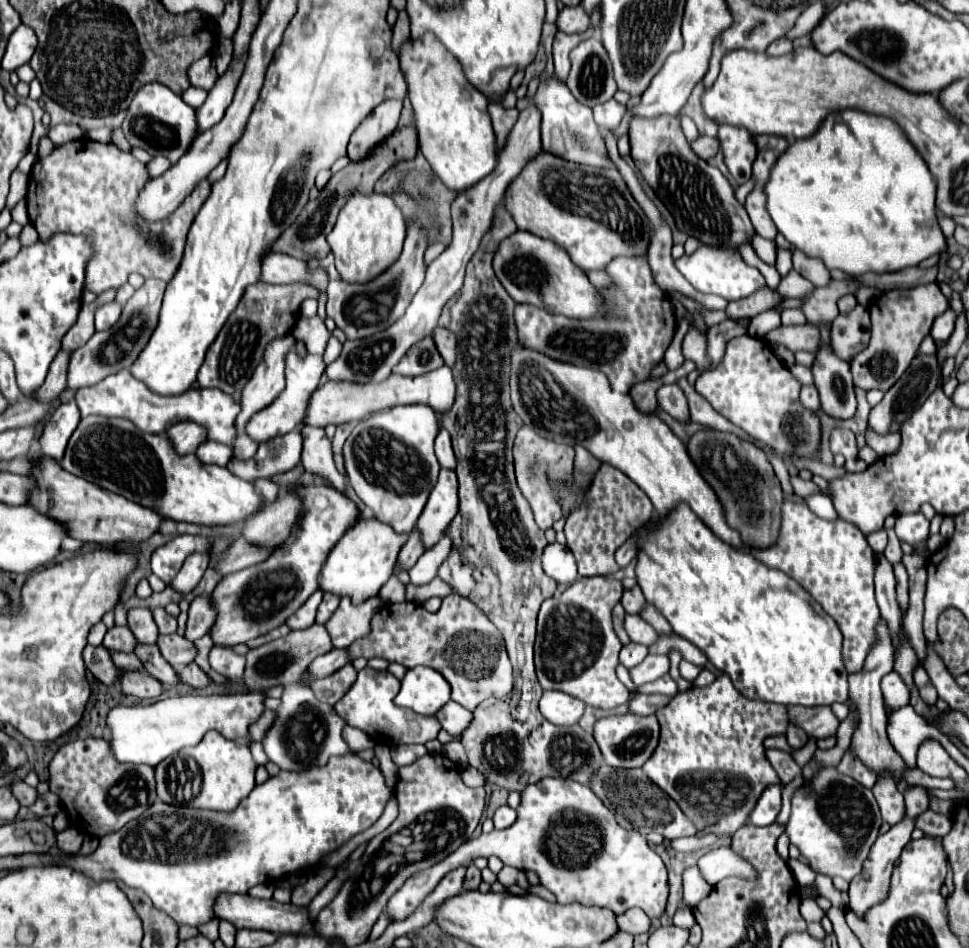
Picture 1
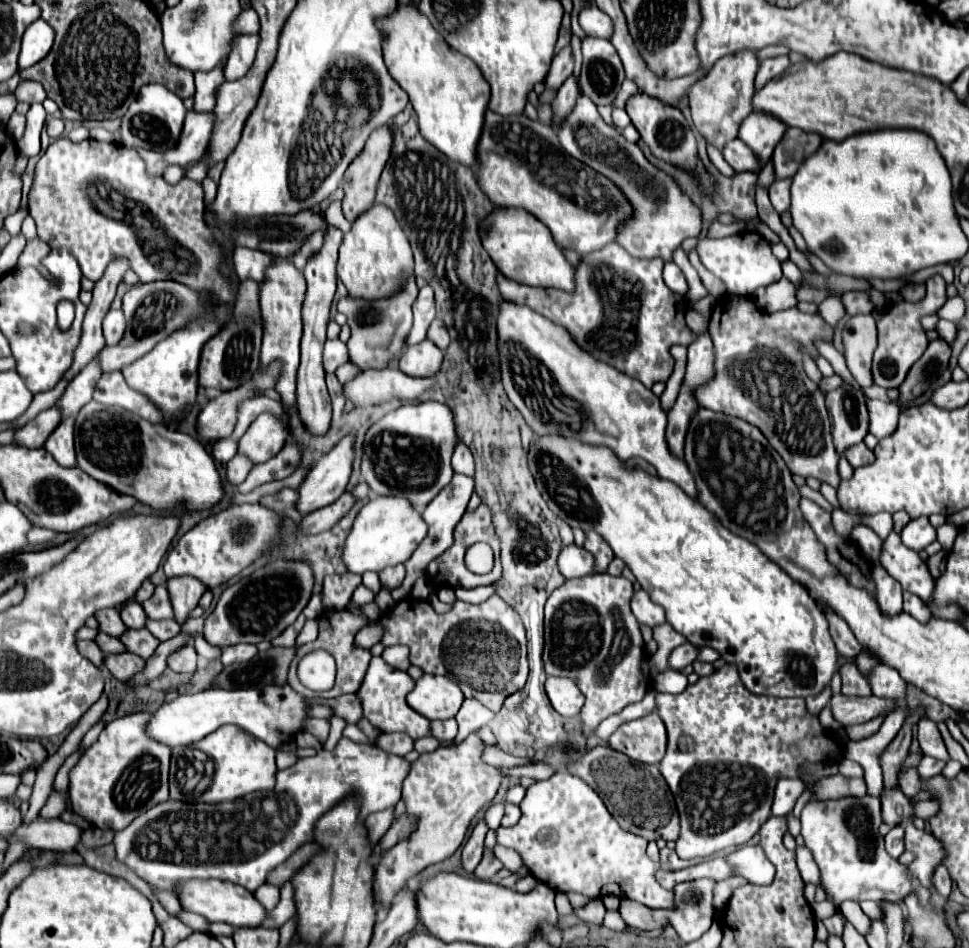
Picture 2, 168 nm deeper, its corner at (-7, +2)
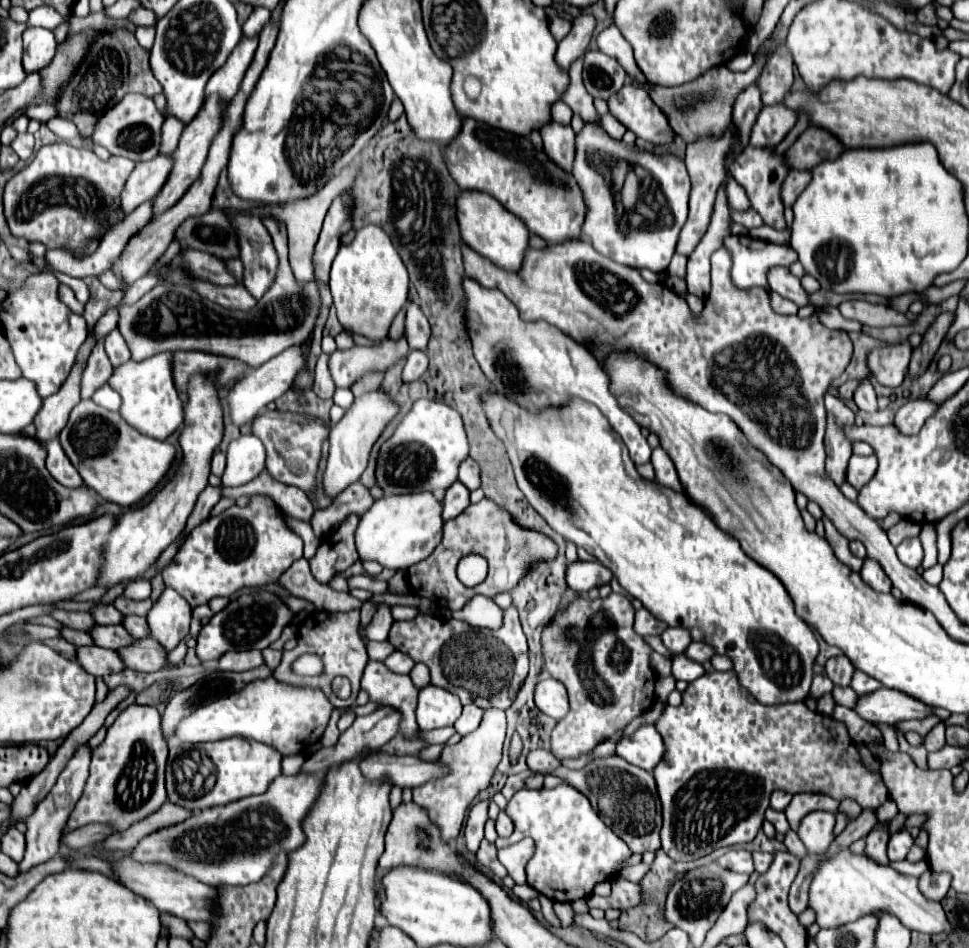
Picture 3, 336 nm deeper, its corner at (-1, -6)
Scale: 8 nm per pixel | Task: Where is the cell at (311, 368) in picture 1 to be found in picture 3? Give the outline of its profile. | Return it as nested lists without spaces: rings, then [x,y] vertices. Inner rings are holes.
[[[254,434],[240,436],[232,440],[228,446],[228,464],[222,474],[222,484],[226,486],[242,486],[254,480],[266,462],[266,448],[260,438]]]

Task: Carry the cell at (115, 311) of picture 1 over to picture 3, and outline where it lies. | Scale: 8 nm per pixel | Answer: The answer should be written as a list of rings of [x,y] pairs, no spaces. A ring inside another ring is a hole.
[[[114,328],[114,330],[106,336],[104,346],[106,346],[106,354],[108,354],[108,358],[110,358],[110,362],[112,362],[114,368],[130,360],[130,350],[128,350],[122,334],[118,332],[118,328]]]

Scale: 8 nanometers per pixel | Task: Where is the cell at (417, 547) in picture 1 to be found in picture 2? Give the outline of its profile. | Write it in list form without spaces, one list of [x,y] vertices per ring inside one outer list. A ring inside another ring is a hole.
[[[398,564],[394,568],[386,568],[386,570],[380,572],[380,586],[382,588],[388,588],[392,592],[392,590],[400,588],[400,584],[404,580],[404,574],[406,572],[404,572],[404,566],[402,564]]]

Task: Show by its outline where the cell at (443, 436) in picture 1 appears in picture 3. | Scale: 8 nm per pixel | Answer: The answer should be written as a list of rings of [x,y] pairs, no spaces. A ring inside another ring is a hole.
[[[472,458],[462,460],[460,468],[458,468],[458,480],[468,488],[468,490],[476,490],[480,486],[480,472],[478,472],[478,464]]]

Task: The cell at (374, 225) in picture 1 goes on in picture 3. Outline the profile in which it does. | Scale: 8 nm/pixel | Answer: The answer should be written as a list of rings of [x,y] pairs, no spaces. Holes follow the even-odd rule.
[[[368,224],[356,230],[354,240],[338,250],[330,270],[330,290],[342,326],[376,342],[388,336],[394,316],[408,298],[408,270],[382,228]]]

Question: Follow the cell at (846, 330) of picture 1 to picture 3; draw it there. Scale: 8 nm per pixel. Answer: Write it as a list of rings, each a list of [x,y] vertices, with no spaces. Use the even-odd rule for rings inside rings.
[[[868,376],[858,380],[858,386],[854,390],[854,402],[860,410],[876,412],[876,392],[874,392],[874,386]]]

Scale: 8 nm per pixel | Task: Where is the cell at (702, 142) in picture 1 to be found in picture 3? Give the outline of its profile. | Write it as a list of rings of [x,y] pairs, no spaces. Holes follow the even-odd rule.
[[[744,146],[742,152],[734,158],[734,162],[730,166],[730,174],[746,190],[752,208],[764,218],[764,224],[768,224],[776,230],[786,230],[786,222],[784,222],[784,214],[782,214],[784,206],[780,200],[780,186],[788,174],[788,168],[784,166],[782,156],[776,156],[772,152],[772,148]]]

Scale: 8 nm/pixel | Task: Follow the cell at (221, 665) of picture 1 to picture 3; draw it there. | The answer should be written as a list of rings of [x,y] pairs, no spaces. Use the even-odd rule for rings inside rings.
[[[246,650],[246,652],[228,652],[218,660],[220,670],[232,670],[232,672],[244,672],[252,670],[264,664],[260,650]]]

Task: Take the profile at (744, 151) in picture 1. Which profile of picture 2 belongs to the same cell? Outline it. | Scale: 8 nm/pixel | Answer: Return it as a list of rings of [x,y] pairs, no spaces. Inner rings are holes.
[[[754,112],[742,122],[738,138],[754,150],[762,164],[766,164],[786,130],[788,126],[782,120],[776,120],[772,114]]]

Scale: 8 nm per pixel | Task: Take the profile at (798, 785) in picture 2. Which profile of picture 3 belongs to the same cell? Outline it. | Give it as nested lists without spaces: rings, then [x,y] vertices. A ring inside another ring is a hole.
[[[774,790],[774,792],[772,792],[772,798],[770,798],[770,808],[782,812],[782,810],[786,810],[786,806],[790,804],[790,800],[792,800],[792,794],[788,794],[788,792],[784,792],[784,790]]]

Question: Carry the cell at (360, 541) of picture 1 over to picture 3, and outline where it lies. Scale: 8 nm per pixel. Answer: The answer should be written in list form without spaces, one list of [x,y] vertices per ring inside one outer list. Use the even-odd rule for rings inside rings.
[[[430,492],[404,494],[404,496],[382,496],[368,512],[360,516],[356,530],[356,550],[360,562],[378,562],[382,568],[408,570],[420,560],[428,558],[442,538],[442,502]]]

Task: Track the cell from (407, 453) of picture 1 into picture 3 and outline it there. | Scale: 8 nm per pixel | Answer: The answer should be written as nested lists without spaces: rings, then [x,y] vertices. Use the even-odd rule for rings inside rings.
[[[416,400],[410,412],[398,422],[390,440],[386,440],[378,452],[376,462],[376,484],[384,490],[384,494],[412,494],[414,486],[416,492],[436,492],[450,488],[452,482],[458,478],[458,464],[468,456],[468,440],[462,426],[462,418],[456,410],[446,404],[432,402],[432,400]]]

